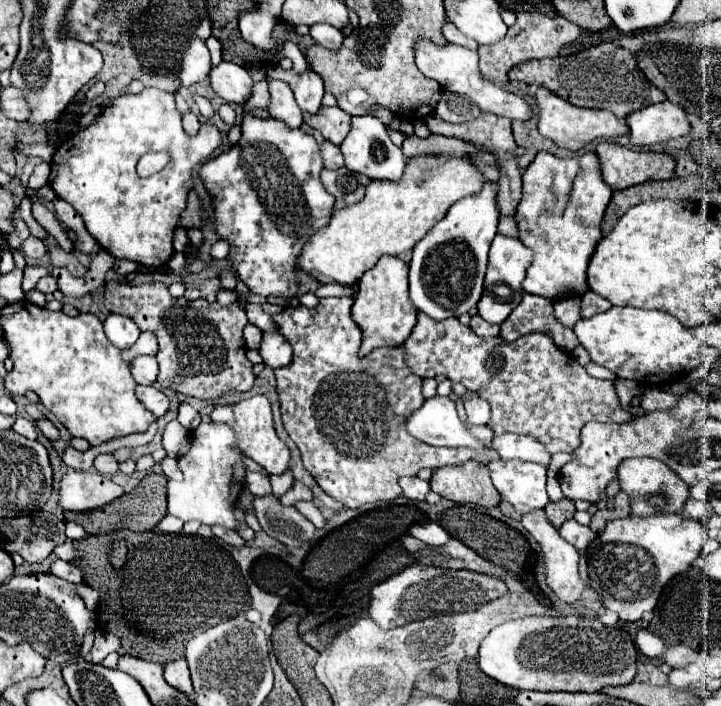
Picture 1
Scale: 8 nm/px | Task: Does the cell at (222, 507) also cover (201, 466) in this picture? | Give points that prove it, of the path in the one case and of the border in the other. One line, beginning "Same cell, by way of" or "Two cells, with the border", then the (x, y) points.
Same cell, by way of (201, 491)

